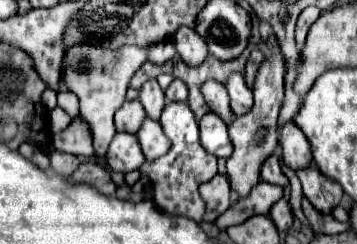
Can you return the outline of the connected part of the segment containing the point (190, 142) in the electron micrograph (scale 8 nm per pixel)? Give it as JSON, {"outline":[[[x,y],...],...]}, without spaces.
{"outline":[[[168,103],[162,111],[160,125],[166,133],[166,137],[172,141],[170,151],[164,157],[158,157],[156,161],[146,161],[140,167],[140,173],[148,175],[152,181],[154,191],[154,203],[158,209],[170,213],[170,215],[182,215],[190,217],[196,223],[202,221],[206,203],[202,201],[198,193],[198,185],[204,181],[210,181],[216,171],[216,157],[206,153],[198,139],[198,123],[194,119],[194,113],[190,111],[188,103]]]}

